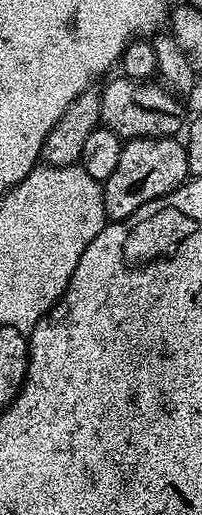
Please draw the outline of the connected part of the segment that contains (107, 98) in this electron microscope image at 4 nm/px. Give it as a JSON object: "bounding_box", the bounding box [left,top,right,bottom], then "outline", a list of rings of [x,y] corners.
{"bounding_box":[99,76,185,140],"outline":[[[116,76],[107,87],[102,87],[99,96],[99,121],[121,140],[170,138],[178,135],[185,126],[183,106],[179,102],[182,101],[176,95],[154,81]]]}

